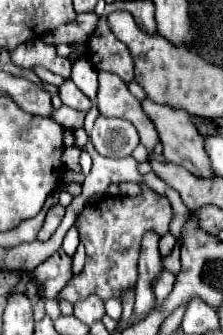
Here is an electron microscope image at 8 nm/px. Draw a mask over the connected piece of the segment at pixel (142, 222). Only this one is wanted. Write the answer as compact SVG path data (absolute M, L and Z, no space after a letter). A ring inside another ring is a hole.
M143 186L141 196L103 196L99 202L85 206L77 214L79 240L85 246L87 262L79 276L71 278L69 284L61 290L57 300L67 300L75 304L79 298L97 294L101 300L117 298L125 288L133 288L137 282L137 258L141 248L141 238L147 230L155 230L161 236L169 232L171 206L165 196L151 192Z

